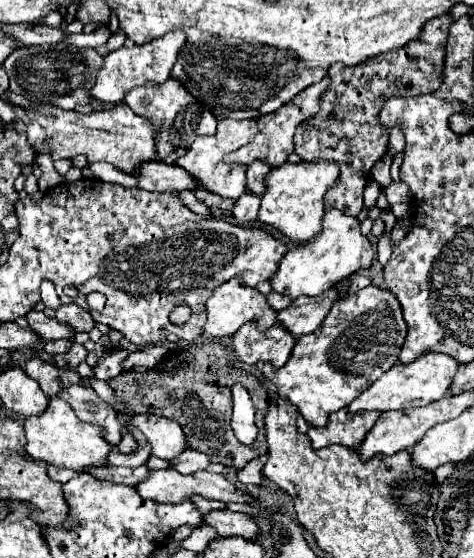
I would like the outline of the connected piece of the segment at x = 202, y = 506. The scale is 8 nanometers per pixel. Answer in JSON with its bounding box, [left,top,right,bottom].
[192,496,226,514]

